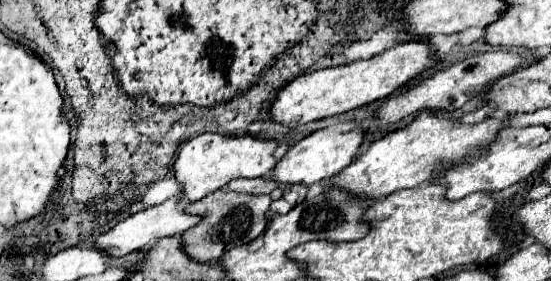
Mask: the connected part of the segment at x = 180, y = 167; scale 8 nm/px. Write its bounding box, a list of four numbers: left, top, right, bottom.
[175,133,279,201]

